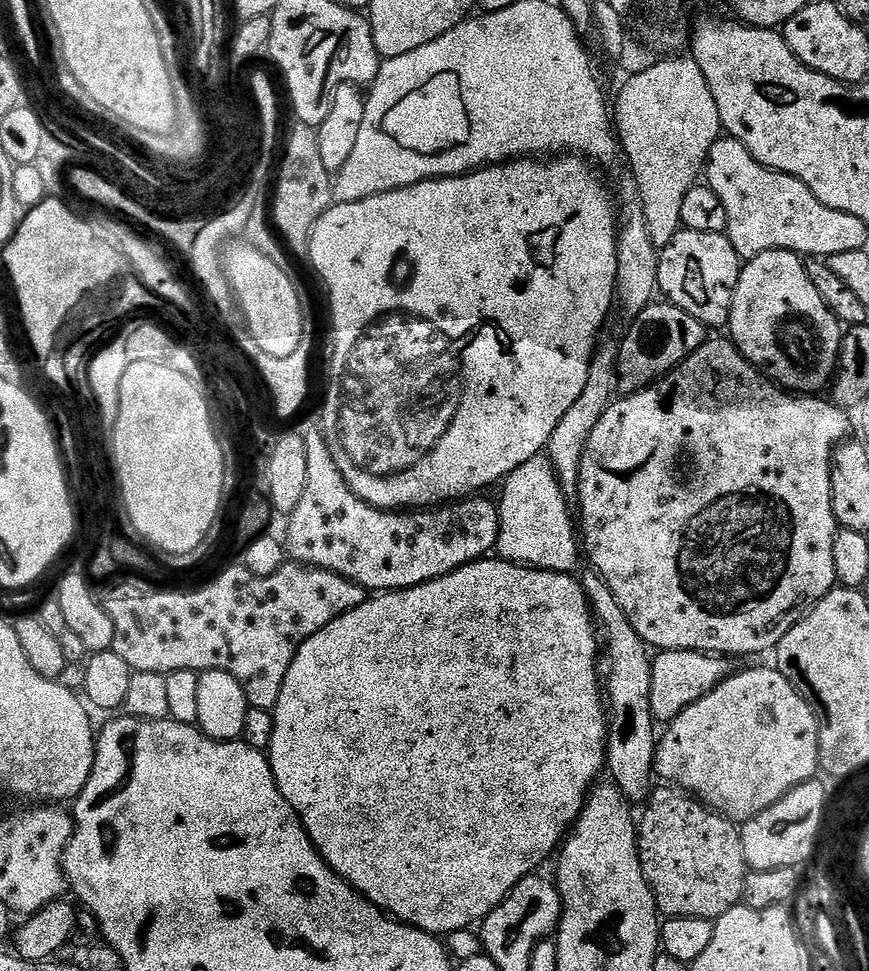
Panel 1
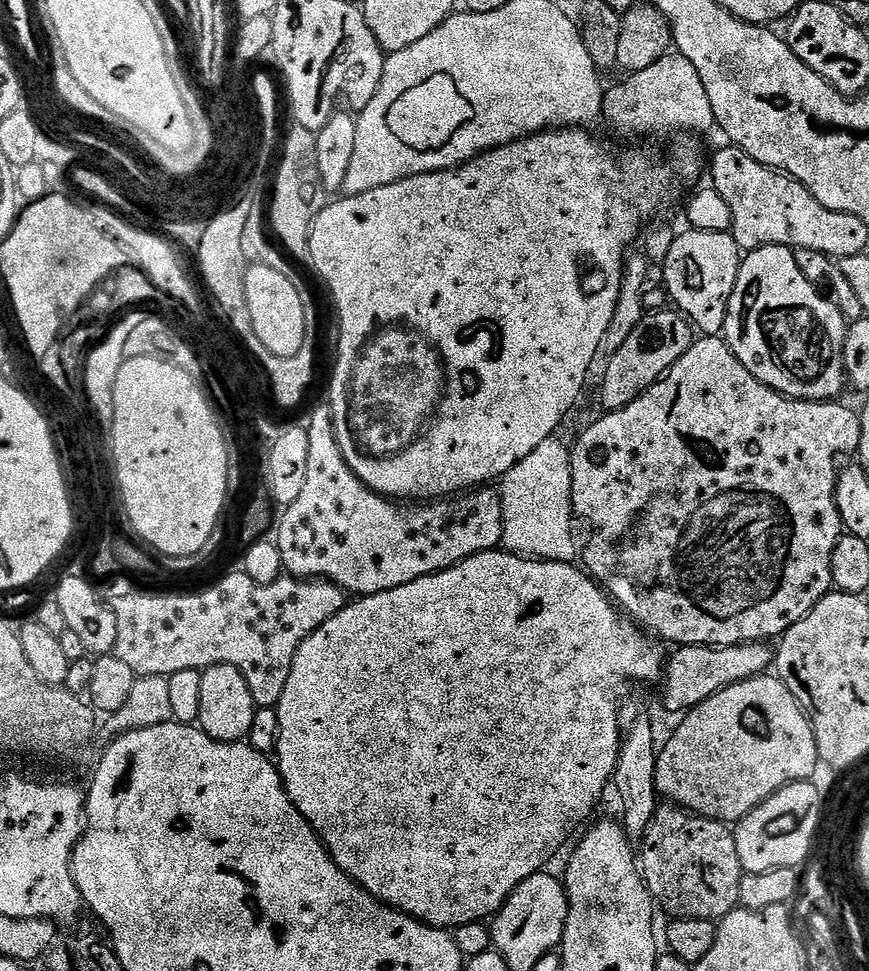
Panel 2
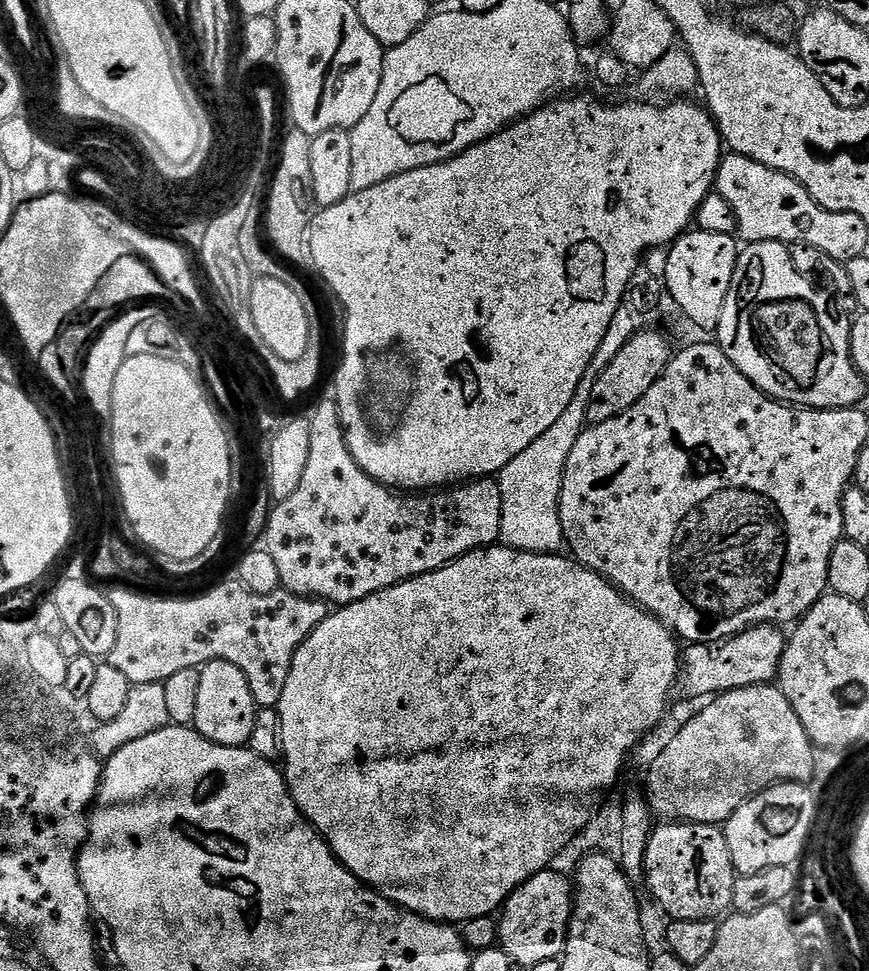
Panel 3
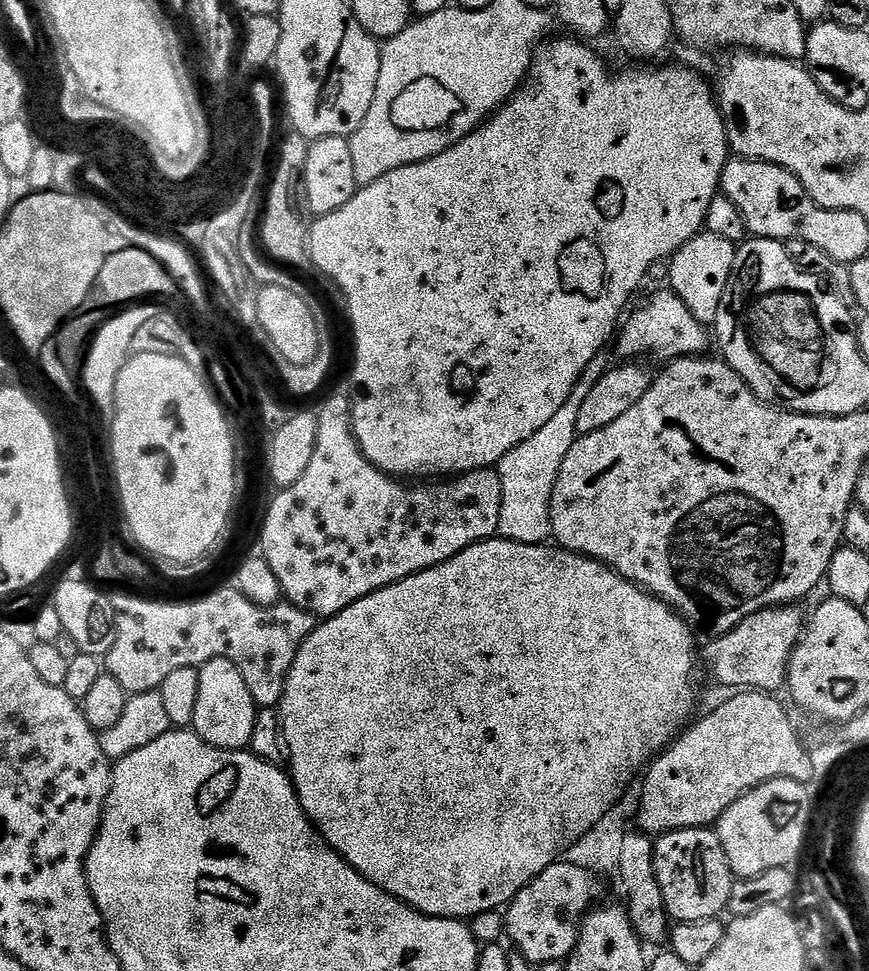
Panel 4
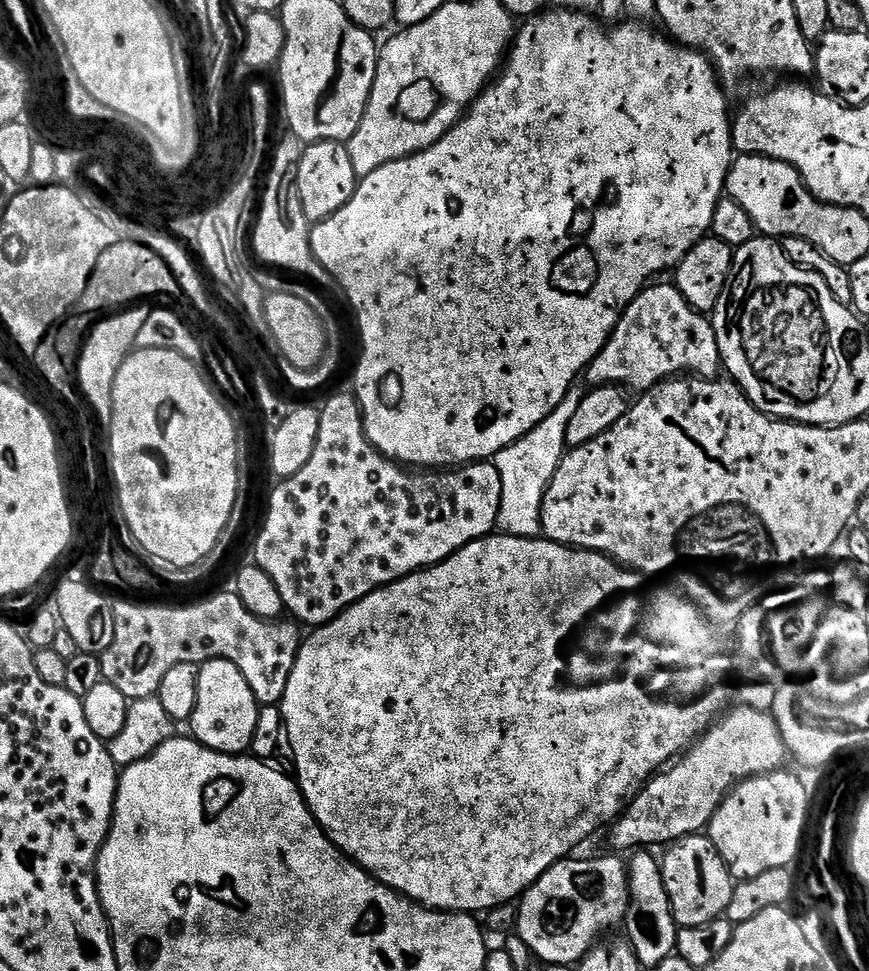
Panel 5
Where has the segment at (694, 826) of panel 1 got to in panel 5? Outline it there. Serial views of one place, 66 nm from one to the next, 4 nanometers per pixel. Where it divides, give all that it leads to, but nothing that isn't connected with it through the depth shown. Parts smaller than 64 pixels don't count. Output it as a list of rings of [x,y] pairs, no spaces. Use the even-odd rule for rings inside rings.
[[[704,834],[683,836],[681,840],[673,840],[663,852],[660,873],[677,925],[682,928],[702,926],[711,920],[721,919],[730,906],[734,881],[714,842]]]

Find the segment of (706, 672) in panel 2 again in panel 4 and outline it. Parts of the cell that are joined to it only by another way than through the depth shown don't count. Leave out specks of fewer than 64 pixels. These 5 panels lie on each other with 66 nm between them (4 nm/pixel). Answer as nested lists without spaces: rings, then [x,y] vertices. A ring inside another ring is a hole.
[[[781,606],[779,608],[767,608],[758,610],[758,614],[750,614],[741,624],[736,625],[732,632],[725,632],[722,636],[709,639],[709,644],[702,648],[702,660],[708,663],[712,676],[724,688],[728,690],[755,690],[776,694],[785,687],[788,678],[788,659],[792,651],[796,649],[796,643],[800,641],[804,633],[806,623],[805,613],[799,612],[796,606]]]

